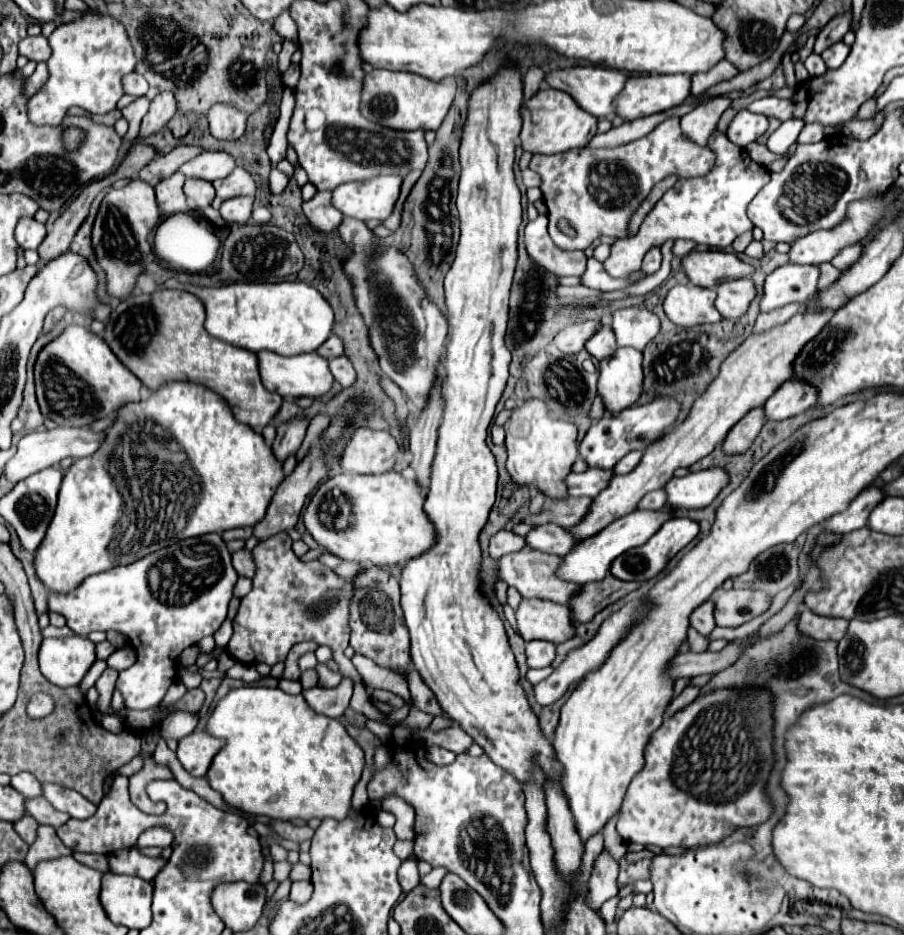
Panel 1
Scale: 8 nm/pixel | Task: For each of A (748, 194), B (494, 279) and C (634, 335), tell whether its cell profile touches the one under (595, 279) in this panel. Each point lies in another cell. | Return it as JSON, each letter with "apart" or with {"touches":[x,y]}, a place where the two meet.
{"A":{"touches":[611,275]},"B":"apart","C":"apart"}

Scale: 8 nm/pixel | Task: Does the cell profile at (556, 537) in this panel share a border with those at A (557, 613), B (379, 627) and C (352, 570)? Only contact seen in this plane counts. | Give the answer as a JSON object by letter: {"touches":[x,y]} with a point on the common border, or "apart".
{"A":"apart","B":"apart","C":"apart"}

